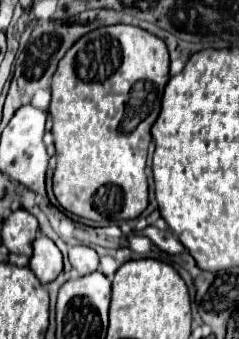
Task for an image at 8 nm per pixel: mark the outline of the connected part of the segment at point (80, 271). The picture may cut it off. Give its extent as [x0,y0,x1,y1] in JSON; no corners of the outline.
[69,245,99,275]

